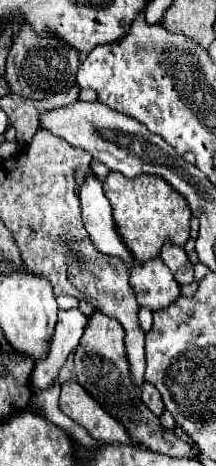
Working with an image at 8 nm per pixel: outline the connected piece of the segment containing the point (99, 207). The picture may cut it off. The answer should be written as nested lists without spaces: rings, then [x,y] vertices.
[[[86,176],[86,180],[80,186],[80,202],[82,202],[82,222],[86,232],[92,238],[92,244],[108,254],[118,256],[124,262],[132,264],[132,256],[122,246],[122,238],[118,236],[112,220],[112,208],[110,202],[102,190],[102,182],[96,176]]]

